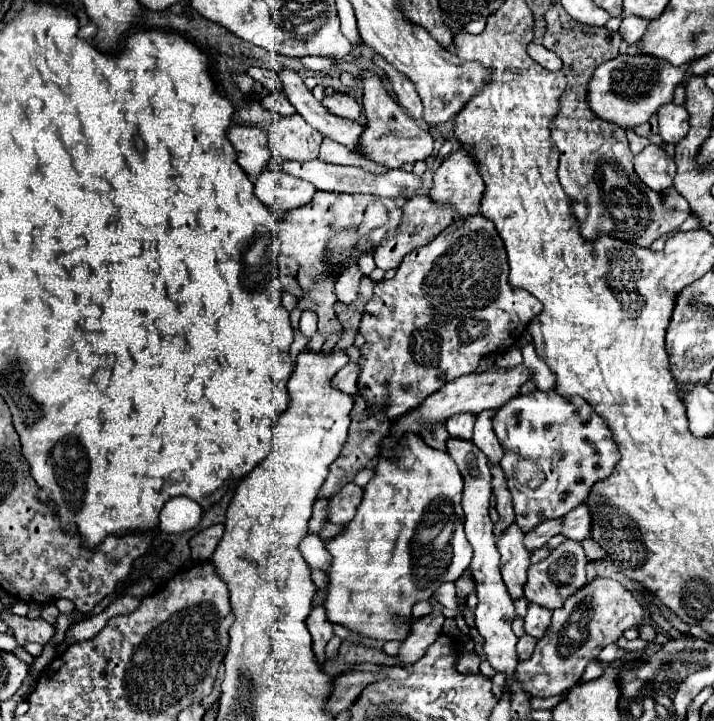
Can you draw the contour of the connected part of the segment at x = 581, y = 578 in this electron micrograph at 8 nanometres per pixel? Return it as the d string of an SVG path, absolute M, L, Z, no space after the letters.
M565 539L559 547L555 547L549 553L547 559L543 559L543 561L539 561L527 569L527 581L525 581L523 593L529 601L533 601L545 609L561 607L563 599L567 595L573 595L579 587L583 587L583 583L587 583L585 565L587 565L587 557L585 557L581 541Z

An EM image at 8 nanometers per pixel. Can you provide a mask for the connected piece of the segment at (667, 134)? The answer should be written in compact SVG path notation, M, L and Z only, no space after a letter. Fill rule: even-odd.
M665 103L657 109L657 117L659 117L659 135L663 137L665 143L679 143L679 139L687 135L689 113L683 105Z

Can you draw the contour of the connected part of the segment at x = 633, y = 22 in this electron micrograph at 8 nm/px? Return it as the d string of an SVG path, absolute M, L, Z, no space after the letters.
M625 17L623 23L621 23L621 27L619 27L619 33L621 33L621 37L625 39L627 45L633 45L633 43L639 43L641 41L641 37L647 31L647 25L649 25L647 19Z

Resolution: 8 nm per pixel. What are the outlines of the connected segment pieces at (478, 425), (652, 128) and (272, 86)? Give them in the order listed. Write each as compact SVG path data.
M487 409L487 411L479 413L477 421L475 421L475 433L473 433L473 443L489 457L489 463L497 463L503 457L499 439L495 437L495 431L491 425L495 413L497 413L497 409Z
M651 117L647 123L633 127L633 131L635 131L637 135L641 135L641 137L653 137L653 135L657 133L657 119Z
M249 67L249 69L247 69L247 75L249 75L249 77L253 77L255 81L263 83L263 85L265 85L269 91L273 91L273 93L283 91L283 85L279 83L279 75L275 75L275 71L271 71L271 69L263 69L263 67Z

